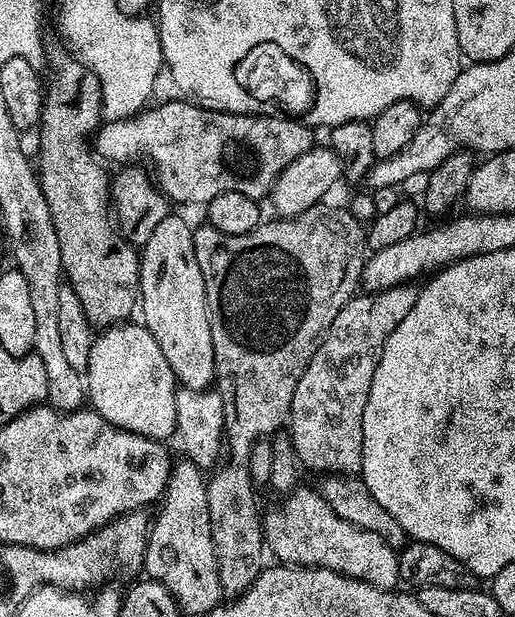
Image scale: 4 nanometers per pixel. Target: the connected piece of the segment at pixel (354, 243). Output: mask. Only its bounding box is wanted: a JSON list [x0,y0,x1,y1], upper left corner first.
[194,203,366,599]

